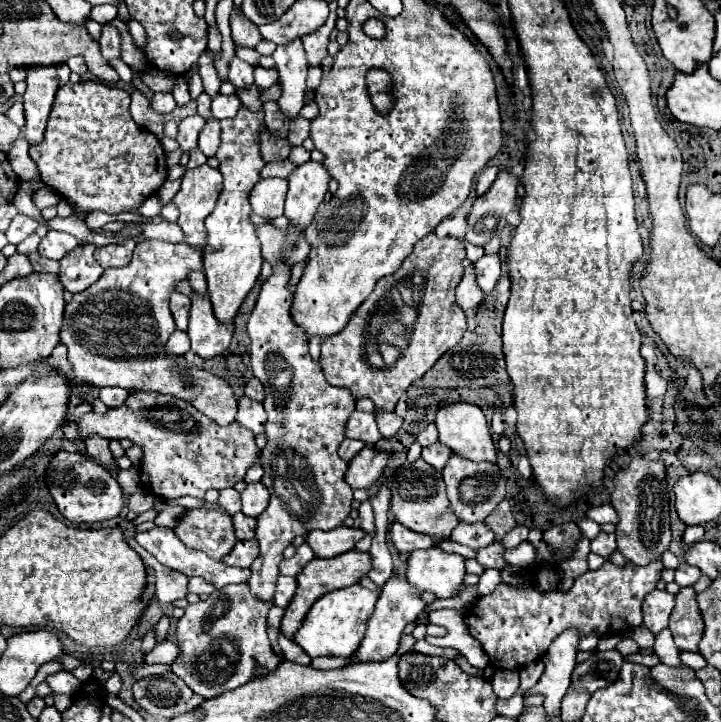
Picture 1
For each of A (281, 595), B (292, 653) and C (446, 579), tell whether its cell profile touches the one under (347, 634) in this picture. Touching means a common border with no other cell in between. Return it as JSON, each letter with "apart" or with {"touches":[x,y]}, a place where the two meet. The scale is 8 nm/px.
{"A":"apart","B":{"touches":[302,648]},"C":"apart"}

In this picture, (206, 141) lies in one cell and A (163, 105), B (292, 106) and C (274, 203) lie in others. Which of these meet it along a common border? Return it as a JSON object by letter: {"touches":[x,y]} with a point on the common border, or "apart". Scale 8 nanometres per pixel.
{"A":"apart","B":"apart","C":"apart"}

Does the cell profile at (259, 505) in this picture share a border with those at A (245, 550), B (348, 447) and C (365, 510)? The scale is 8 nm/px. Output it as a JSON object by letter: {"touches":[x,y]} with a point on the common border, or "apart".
{"A":"apart","B":"apart","C":"apart"}

